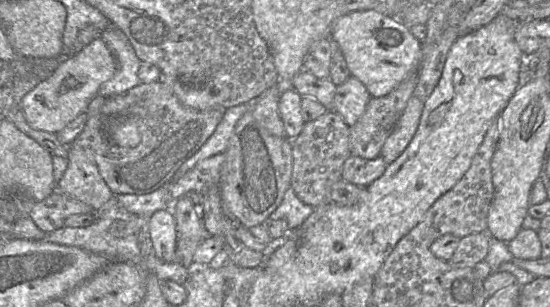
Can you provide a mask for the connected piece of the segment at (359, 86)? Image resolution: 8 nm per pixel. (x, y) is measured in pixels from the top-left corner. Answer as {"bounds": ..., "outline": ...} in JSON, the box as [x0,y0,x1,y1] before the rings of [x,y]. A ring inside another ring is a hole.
{"bounds":[333,76,371,128],"outline":[[[350,76],[343,84],[336,86],[333,110],[350,128],[363,115],[370,99],[371,95],[365,85]]]}

